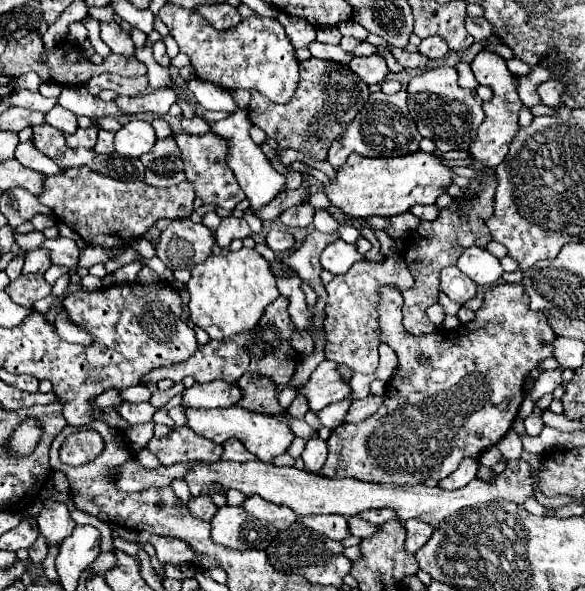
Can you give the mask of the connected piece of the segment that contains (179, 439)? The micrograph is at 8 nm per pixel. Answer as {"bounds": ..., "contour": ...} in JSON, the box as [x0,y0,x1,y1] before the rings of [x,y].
{"bounds":[147,427,223,465],"contour":[[[175,427],[163,439],[153,437],[147,449],[157,455],[161,465],[173,465],[175,461],[217,461],[223,453],[221,445],[199,437],[189,427]]]}

